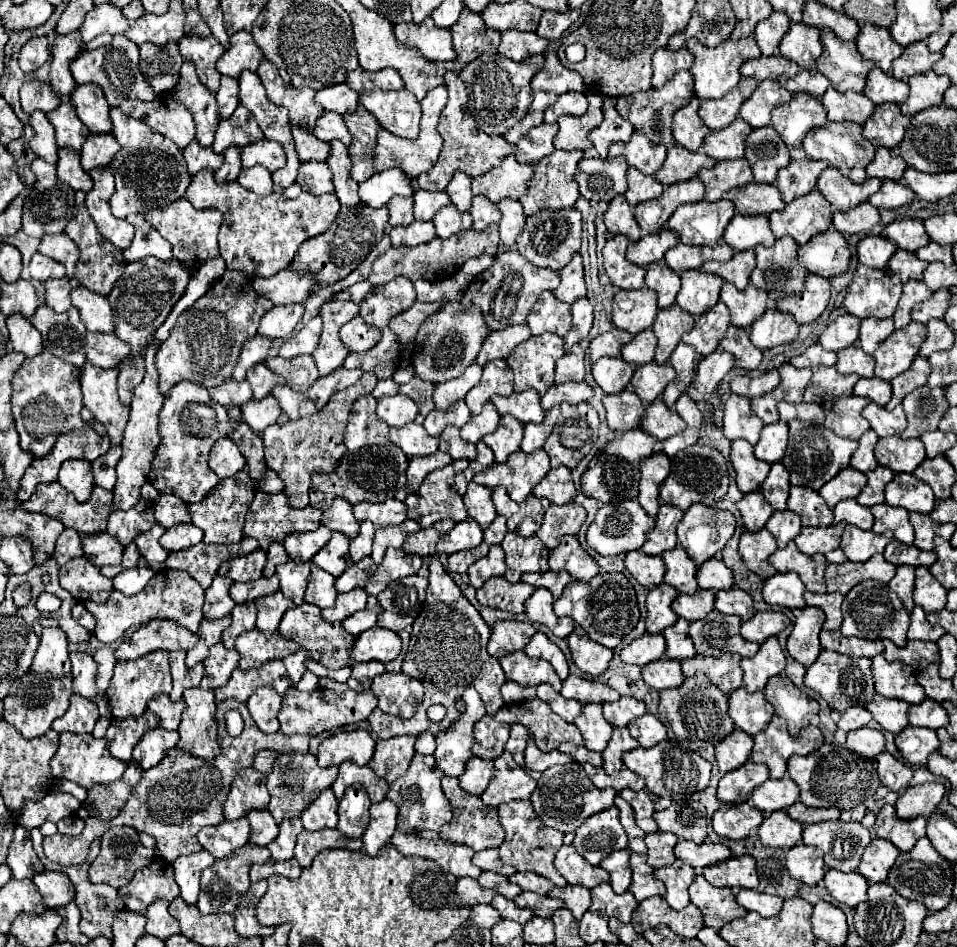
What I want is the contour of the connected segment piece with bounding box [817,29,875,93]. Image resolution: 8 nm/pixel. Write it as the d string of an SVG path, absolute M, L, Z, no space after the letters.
M821 31L823 55L817 59L819 71L831 81L831 87L837 91L857 91L861 93L865 87L867 73L875 67L861 57L855 41L843 41L833 31Z

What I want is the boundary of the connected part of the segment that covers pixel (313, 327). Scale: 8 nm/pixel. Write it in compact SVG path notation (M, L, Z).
M315 317L301 331L297 331L293 337L285 339L285 343L279 349L279 357L293 359L293 357L303 355L303 353L311 355L315 351L315 347L317 347L319 335L321 335L321 319Z

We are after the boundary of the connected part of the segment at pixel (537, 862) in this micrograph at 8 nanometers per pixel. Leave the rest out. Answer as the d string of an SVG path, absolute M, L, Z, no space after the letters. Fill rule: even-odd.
M529 799L517 801L517 803L505 803L505 807L499 807L499 819L507 833L503 845L499 847L499 855L503 863L515 867L515 871L533 871L537 875L543 875L549 881L553 881L557 887L567 885L561 873L557 873L553 867L553 857L557 849L563 845L563 833L557 829L545 827L537 817L537 813L533 811L533 805Z

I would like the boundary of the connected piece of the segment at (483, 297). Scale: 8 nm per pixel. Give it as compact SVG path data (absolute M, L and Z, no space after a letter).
M511 249L497 255L497 263L489 267L489 271L483 271L481 275L477 275L477 279L469 285L469 291L465 293L465 299L461 303L465 307L479 305L485 315L485 323L491 329L505 329L515 323L525 323L537 297L543 291L555 291L555 287L559 287L557 271L535 267L523 255L519 255L517 249Z

